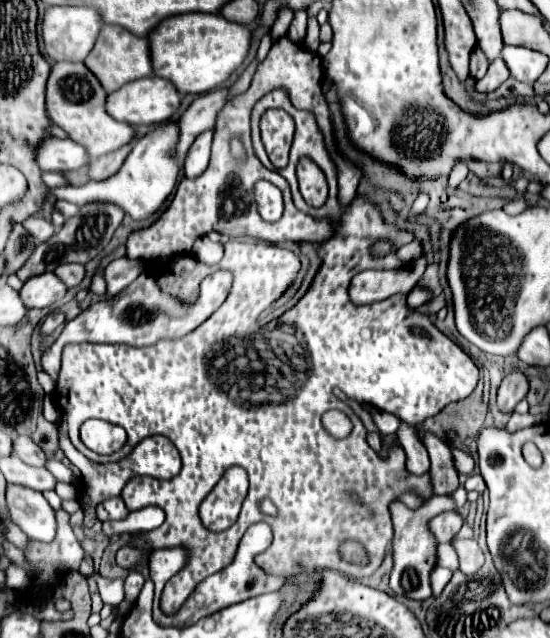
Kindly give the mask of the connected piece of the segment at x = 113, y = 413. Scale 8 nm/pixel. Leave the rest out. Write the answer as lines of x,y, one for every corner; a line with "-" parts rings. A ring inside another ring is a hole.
281,91
265,95
255,105
251,114
253,148
267,169
276,170
265,153
259,125
261,115
267,109
274,108
285,110
295,122
295,135
289,153
288,165
285,169
277,169
279,175
283,175
291,187
293,203
297,205
299,211
303,211
311,217
333,217
339,223
337,233
329,241
325,241
319,249
319,255
323,259
323,267
319,269
311,289
303,295
303,299
293,309
289,309
283,317
271,322
271,325
265,326
267,330
272,331
270,327
275,325
275,337
265,337
263,343
259,341
259,345
255,345
255,347
243,345
243,347
235,349
235,345
231,345
231,341
237,341
237,337
251,337
253,333
259,333
261,325
257,321
259,321
261,311
265,307
273,305
275,301
279,301
279,297
283,297
283,293
293,285
293,281
299,273
297,257
289,249
275,247
275,245
263,243
263,241
227,241
223,245
225,255
223,255
223,261
219,263
221,265
219,269
227,269
233,273
233,285
231,285
227,301
221,305
221,309
213,317
209,317
209,321
213,321
213,327
211,327
211,323
205,323
181,341
159,341
153,347
95,345
95,343
67,345
63,351
63,365
61,365
61,373
59,373
59,379
55,385
55,393
53,393
59,411
67,421
71,443
87,459
91,459
95,463
106,464
119,461
119,459
129,455
139,441
143,441
145,437
155,435
155,433
165,435
167,439
175,441
175,445
181,453
181,461
183,461
181,473
175,479
159,481
159,479
149,479
149,477
133,477
123,489
123,501
125,501
129,511
157,505
167,515
165,523
159,529
155,529
147,535
141,535
137,541
131,543
131,547
123,547
117,553
117,563
121,567
135,569
137,565
141,565
147,559
149,551
153,551
153,549
179,547
179,545
183,545
187,549
187,553
189,553
187,567
183,567
167,583
165,593
161,596
160,606
165,615
177,613
179,607
183,605
183,601
189,599
193,589
203,579
221,571
223,567
227,567
233,561
233,555
237,551
237,545
239,545
243,533
247,531
249,525
253,525
257,521
265,521
273,529
271,547
257,555
257,565
263,567
265,571
285,575
287,578
295,578
302,574
313,576
317,574
318,570
323,577
337,577
337,573
341,577
347,575
347,577
355,577
355,579
369,577
381,565
383,559
379,559
379,555
387,551
387,545
389,545
391,535
393,535
389,503
395,501
403,491
415,491
423,499
427,499
427,497
431,497
431,483
429,483
429,475
417,477
405,469
403,449
399,449
399,447
391,447
387,459
381,459
369,447
367,431
365,431
363,423
359,421
359,417
351,411
349,405
345,405
343,401
339,401
333,395
333,385
339,385
339,389
349,399
353,399
357,403
369,403
381,411
397,415
401,421
405,421
409,425
421,425
425,419
435,417
449,403
455,403
455,401
469,397
473,393
473,389
477,387
477,381
479,381
479,369
471,361
471,357
461,347
457,347
449,337
445,337
429,321
427,315
423,315
415,309
409,309
405,295
393,295
389,299
377,301
383,305
377,305
377,303
355,305
355,303
351,303
351,299
349,299
351,279
357,273
367,271
367,269
399,269
401,261
397,259
395,249
409,243
413,237
411,237
411,233
399,231
399,229
383,223
379,209
375,205
371,205
365,197
355,197
349,207
339,205
335,167
327,155
323,137
317,129
317,123
315,123
315,117
309,111
295,109
289,99
285,97
285,93
281,93
-
301,157
309,157
311,161
315,161
327,177
329,195
327,195
325,205
321,205
319,209
309,207
297,189
295,165
-
381,239
387,239
393,247
387,255
377,257
375,253
371,253
371,245
375,245
-
409,327
419,327
427,335
421,337
421,335
413,333
413,341
411,341
411,333
401,331
401,329
409,329
-
327,409
341,409
343,413
349,415
349,419
353,423
353,431
349,433
349,437
335,439
325,431
325,427
321,423
321,415
-
91,417
121,425
127,431
127,445
121,451
107,455
107,457
95,455
93,451
89,451
83,445
83,441
79,439
79,425
-
225,461
235,461
235,465
239,465
247,471
249,495
243,501
243,511
241,511
237,523
233,527
229,527
227,531
213,533
213,531
205,529
205,525
199,517
199,505
209,495
209,491
217,485
221,475
225,473
-
347,491
355,491
363,503
349,501
-
265,503
271,503
277,509
277,515
265,515
263,513
-
343,541
359,541
365,547
365,551
369,551
369,563
367,565
355,565
355,563
347,563
345,559
339,559
337,551
339,551
339,543
343,543

